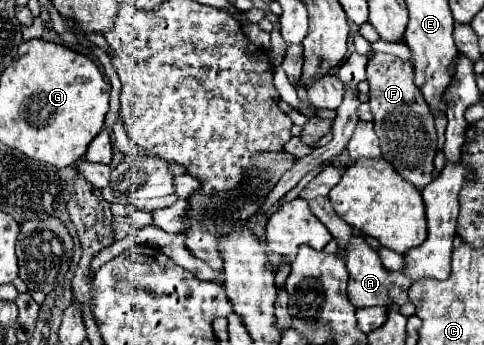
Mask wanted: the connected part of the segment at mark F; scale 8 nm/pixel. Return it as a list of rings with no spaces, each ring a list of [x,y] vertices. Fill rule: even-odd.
[[[372,53],[366,65],[366,79],[370,83],[370,109],[374,115],[374,131],[380,139],[382,155],[392,167],[418,189],[434,179],[434,155],[438,149],[434,119],[430,107],[418,87],[414,85],[414,65],[394,55]]]

